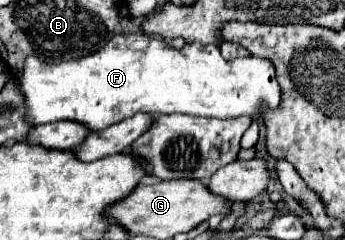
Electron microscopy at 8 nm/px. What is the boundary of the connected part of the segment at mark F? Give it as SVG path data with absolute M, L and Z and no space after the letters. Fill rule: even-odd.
M118 33L114 35L104 49L82 57L68 59L56 65L40 61L36 55L28 55L24 61L24 71L16 79L18 91L24 97L26 121L30 125L42 125L52 121L76 121L90 131L102 131L122 119L128 119L136 113L184 113L194 117L218 117L232 119L240 115L250 115L260 119L260 107L266 103L270 109L276 109L280 103L280 87L276 83L276 71L272 63L258 57L244 57L234 61L224 61L218 47L192 43L182 49L168 47L160 39L152 39L146 33Z

